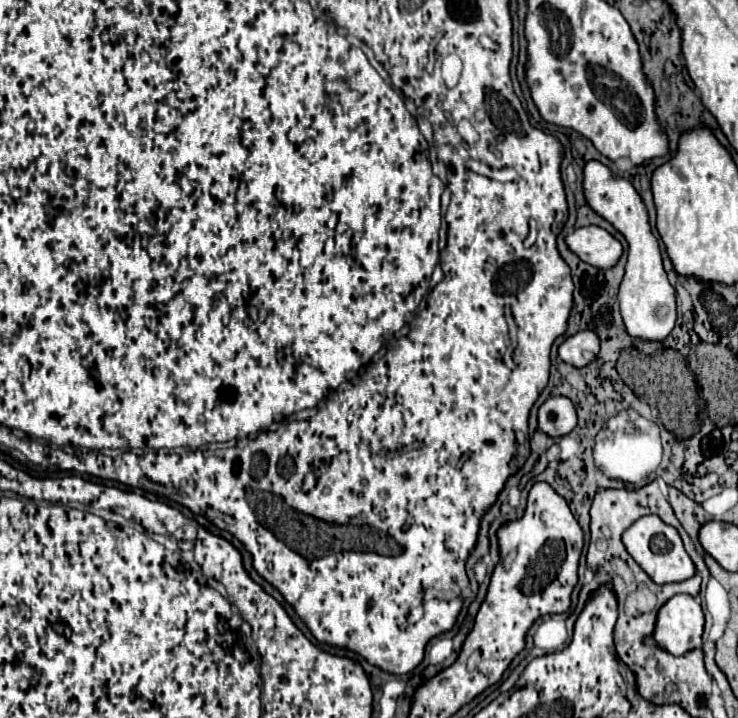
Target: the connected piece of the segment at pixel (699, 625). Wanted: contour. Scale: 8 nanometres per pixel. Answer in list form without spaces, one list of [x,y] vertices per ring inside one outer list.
[[[677,594],[659,608],[651,638],[657,648],[681,656],[701,646],[703,622],[699,600],[689,594]]]

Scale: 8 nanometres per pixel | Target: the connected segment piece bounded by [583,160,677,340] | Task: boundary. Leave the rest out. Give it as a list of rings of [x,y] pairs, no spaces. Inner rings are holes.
[[[589,160],[583,166],[583,192],[587,204],[607,222],[611,222],[627,240],[629,256],[625,276],[619,286],[619,304],[625,328],[631,336],[665,340],[675,326],[675,288],[669,284],[663,270],[659,242],[651,232],[649,214],[643,198],[625,178],[615,178],[613,172],[599,160]]]

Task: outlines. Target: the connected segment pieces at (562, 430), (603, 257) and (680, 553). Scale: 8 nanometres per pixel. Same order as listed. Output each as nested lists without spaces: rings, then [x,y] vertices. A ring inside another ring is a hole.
[[[551,396],[539,408],[539,428],[549,436],[569,434],[577,424],[575,408],[565,396]]]
[[[583,226],[565,238],[569,250],[597,268],[611,268],[623,254],[623,246],[599,226]]]
[[[649,514],[637,518],[621,536],[621,542],[629,556],[643,568],[643,572],[655,582],[655,584],[669,584],[669,582],[683,582],[695,574],[693,560],[683,548],[681,536],[677,530],[669,524],[665,524],[659,516]]]

